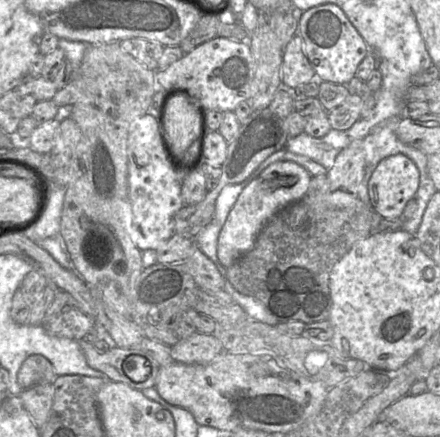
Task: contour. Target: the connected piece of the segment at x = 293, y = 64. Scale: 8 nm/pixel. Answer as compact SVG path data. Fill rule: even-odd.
M297 34L284 49L281 84L295 89L316 79L316 73L304 54L303 40Z

